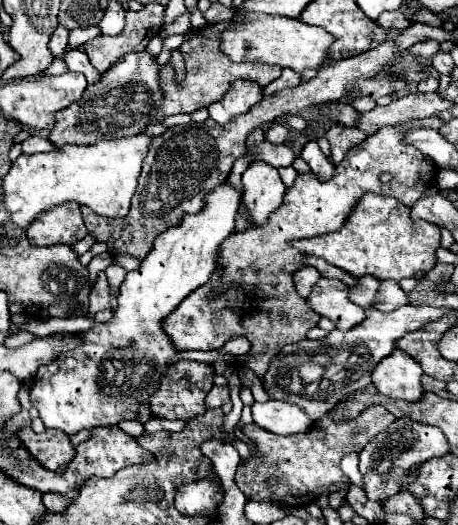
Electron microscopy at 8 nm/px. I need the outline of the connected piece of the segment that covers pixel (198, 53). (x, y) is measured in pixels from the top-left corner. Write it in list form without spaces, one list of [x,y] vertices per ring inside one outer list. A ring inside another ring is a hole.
[[[205,25],[201,29],[191,29],[185,33],[185,41],[179,47],[183,61],[185,61],[185,79],[183,79],[183,83],[177,83],[173,79],[172,76],[175,72],[171,64],[166,64],[159,71],[163,105],[157,109],[151,123],[157,123],[163,117],[169,117],[173,113],[175,115],[177,113],[193,113],[201,107],[209,107],[209,103],[215,103],[215,99],[221,99],[221,95],[225,95],[225,91],[229,89],[229,83],[233,79],[253,79],[261,87],[267,87],[271,81],[275,81],[281,75],[281,67],[273,67],[267,63],[233,63],[229,57],[221,55],[219,31],[221,29],[217,29],[217,25]],[[255,65],[259,65],[259,67],[255,67]]]

